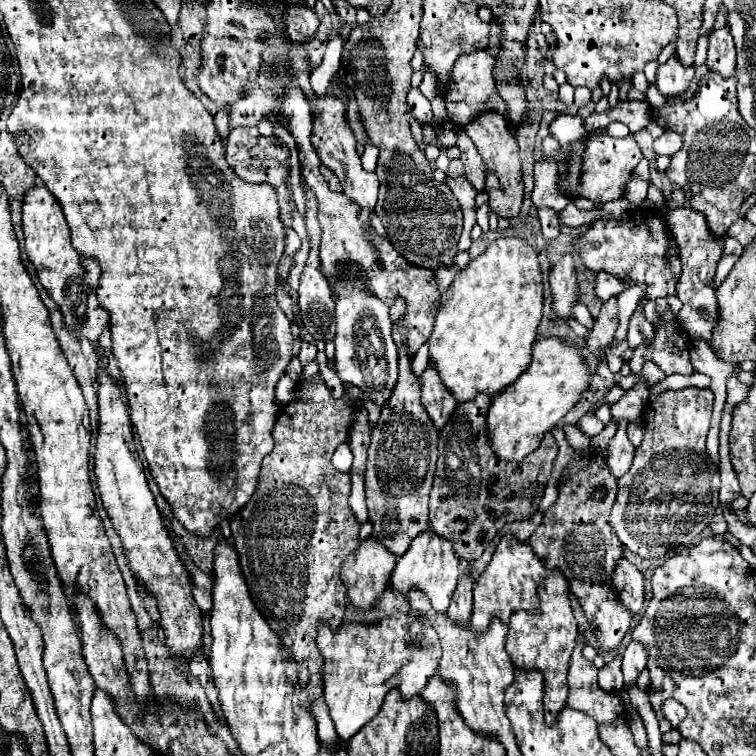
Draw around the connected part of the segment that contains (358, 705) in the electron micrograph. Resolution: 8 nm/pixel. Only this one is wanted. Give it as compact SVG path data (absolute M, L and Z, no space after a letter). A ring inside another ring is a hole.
M397 612L373 624L343 624L335 632L331 632L327 622L321 622L317 632L317 646L325 658L325 700L335 722L335 730L343 740L355 736L361 726L377 716L389 690L399 688L403 698L419 694L435 674L439 662L437 632L427 624L427 620L419 620L413 612Z

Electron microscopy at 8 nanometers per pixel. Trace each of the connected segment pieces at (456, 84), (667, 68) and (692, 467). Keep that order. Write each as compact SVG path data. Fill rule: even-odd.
M481 50L475 54L463 54L455 62L455 68L451 72L453 82L449 84L449 94L447 94L447 116L455 124L469 124L479 116L479 112L499 112L501 116L507 118L507 104L503 104L503 98L499 92L495 92L495 58Z
M673 54L673 58L669 58L665 64L659 64L655 86L663 96L673 98L687 90L693 76L695 76L695 68L687 68L685 64L679 64L679 58Z
M695 386L683 390L667 390L645 406L645 438L635 450L631 470L619 478L619 494L609 516L609 524L621 544L641 558L655 560L663 558L671 548L689 546L713 522L713 516L719 508L719 470L713 466L705 448L711 412L713 392L709 388L703 390Z

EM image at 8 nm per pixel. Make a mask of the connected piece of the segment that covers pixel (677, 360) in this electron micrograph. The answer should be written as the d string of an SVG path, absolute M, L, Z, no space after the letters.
M671 308L657 312L659 322L655 324L655 338L643 346L637 346L633 358L629 360L631 372L639 374L645 362L655 362L665 374L693 374L693 364L689 358L691 338L677 324Z

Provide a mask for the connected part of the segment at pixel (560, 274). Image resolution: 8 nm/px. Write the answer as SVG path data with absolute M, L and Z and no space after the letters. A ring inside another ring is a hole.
M565 254L549 274L551 292L553 292L553 310L567 318L571 316L571 306L577 302L577 278L571 254Z

